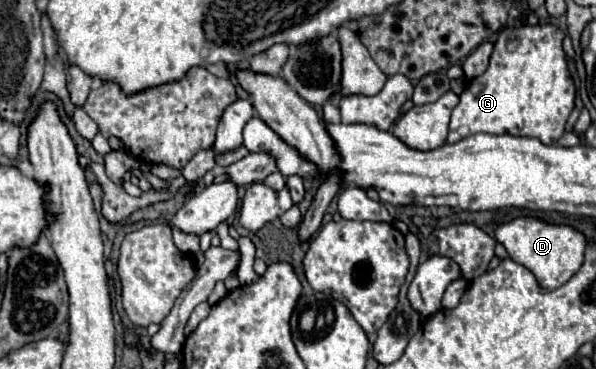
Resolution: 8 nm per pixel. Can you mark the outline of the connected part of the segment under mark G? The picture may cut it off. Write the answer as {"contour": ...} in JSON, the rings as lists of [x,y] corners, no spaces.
{"contour":[[[552,24],[500,30],[488,70],[482,76],[468,82],[468,86],[460,94],[458,106],[452,110],[448,144],[454,144],[464,136],[470,136],[476,132],[528,136],[528,138],[538,138],[542,144],[556,144],[558,138],[564,134],[566,120],[574,108],[574,98],[576,98],[574,82],[570,78],[568,64],[566,64],[566,54],[562,50],[562,38],[564,38],[564,32]]]}

